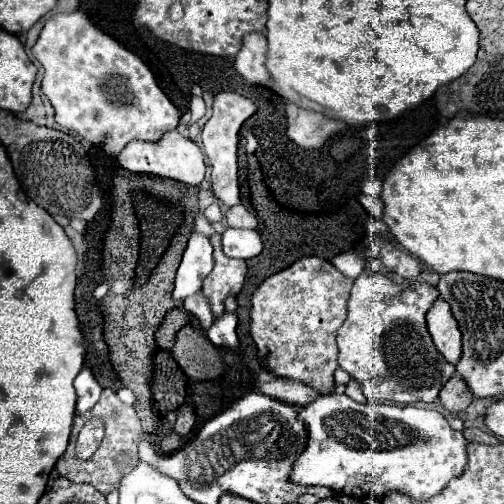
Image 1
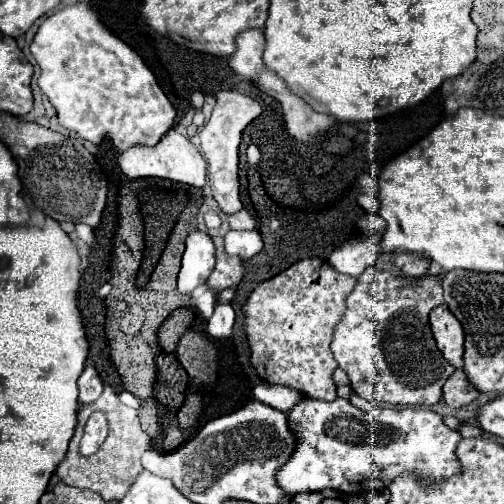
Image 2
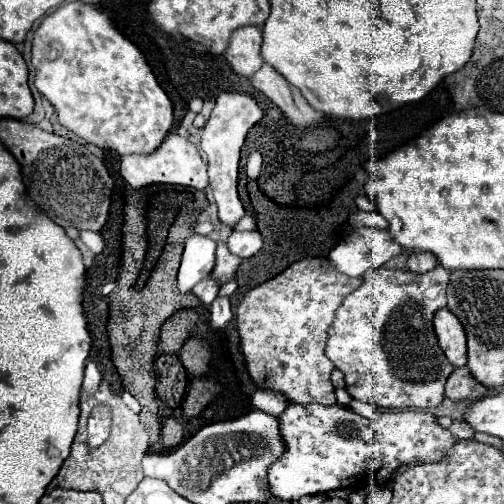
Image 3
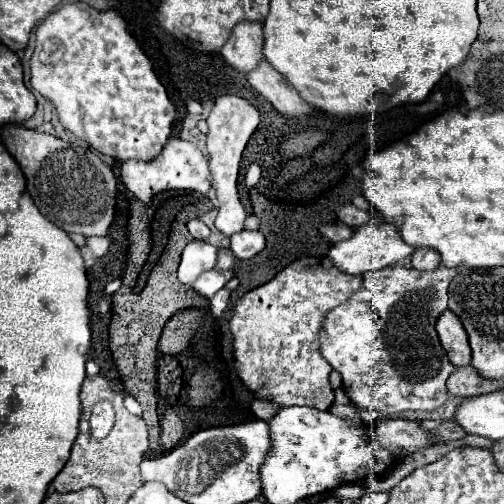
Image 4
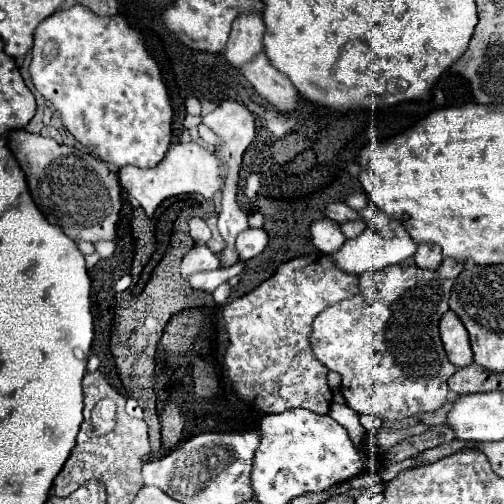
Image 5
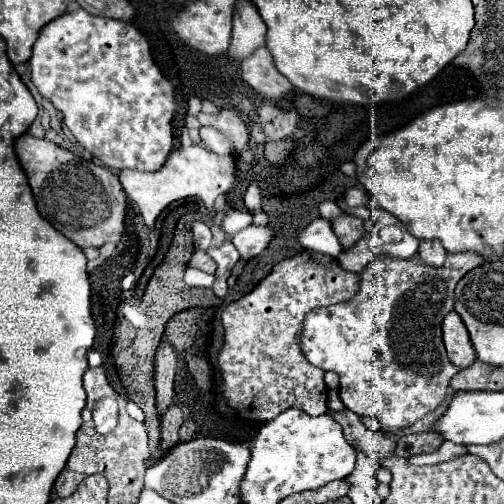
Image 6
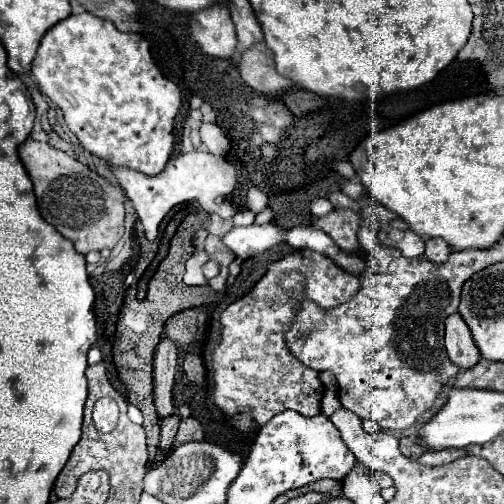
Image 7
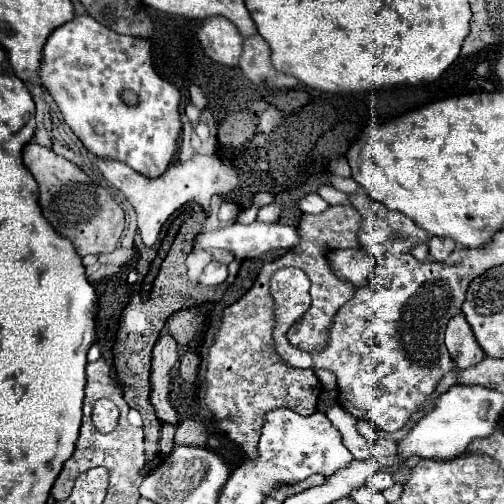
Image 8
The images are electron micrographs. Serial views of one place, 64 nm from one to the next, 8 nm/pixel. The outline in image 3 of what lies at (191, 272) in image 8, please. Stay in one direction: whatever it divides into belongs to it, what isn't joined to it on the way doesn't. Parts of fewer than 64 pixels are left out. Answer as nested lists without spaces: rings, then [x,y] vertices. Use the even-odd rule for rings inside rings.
[[[212,276],[200,280],[200,282],[194,286],[194,294],[202,300],[204,306],[210,306],[210,304],[212,304],[212,300],[218,296],[218,290],[220,290],[220,284],[218,284]]]

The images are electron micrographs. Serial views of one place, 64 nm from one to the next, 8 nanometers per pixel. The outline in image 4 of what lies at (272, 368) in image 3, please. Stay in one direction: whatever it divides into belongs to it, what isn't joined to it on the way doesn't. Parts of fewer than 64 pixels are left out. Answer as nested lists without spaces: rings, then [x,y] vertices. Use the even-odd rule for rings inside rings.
[[[308,256],[296,260],[288,266],[290,272],[280,270],[270,282],[258,286],[256,290],[246,292],[230,312],[230,332],[232,332],[232,356],[234,368],[242,384],[260,400],[270,400],[280,408],[286,406],[312,406],[318,410],[328,410],[334,402],[334,392],[328,384],[328,374],[332,366],[322,360],[318,352],[318,334],[320,334],[320,318],[336,304],[348,300],[362,284],[362,276],[350,276],[340,272],[327,256]]]

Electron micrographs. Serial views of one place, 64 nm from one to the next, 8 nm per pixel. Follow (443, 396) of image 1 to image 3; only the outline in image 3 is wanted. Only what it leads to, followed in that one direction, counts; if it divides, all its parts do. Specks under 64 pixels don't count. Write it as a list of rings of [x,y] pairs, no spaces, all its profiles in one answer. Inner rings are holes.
[[[456,368],[448,382],[446,382],[446,396],[454,402],[460,400],[480,400],[482,396],[486,396],[490,388],[486,388],[484,384],[476,382],[474,376],[470,374],[468,368]]]

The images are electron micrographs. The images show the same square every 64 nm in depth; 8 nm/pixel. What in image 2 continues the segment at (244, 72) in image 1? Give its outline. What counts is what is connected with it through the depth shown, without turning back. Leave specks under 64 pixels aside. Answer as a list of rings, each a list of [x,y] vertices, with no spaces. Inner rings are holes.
[[[250,28],[244,30],[236,36],[236,50],[230,56],[230,68],[246,78],[246,80],[254,80],[260,72],[260,68],[264,68],[262,62],[262,50],[264,50],[264,32],[260,28]]]

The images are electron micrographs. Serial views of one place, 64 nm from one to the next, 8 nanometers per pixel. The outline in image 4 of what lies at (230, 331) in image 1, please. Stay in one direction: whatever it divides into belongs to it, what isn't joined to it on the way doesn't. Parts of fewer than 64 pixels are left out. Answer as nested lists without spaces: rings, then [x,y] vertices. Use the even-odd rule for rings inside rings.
[[[222,288],[220,292],[214,294],[214,298],[210,300],[210,310],[216,318],[222,318],[226,308],[228,308],[228,300],[230,300],[230,290],[228,288]]]

